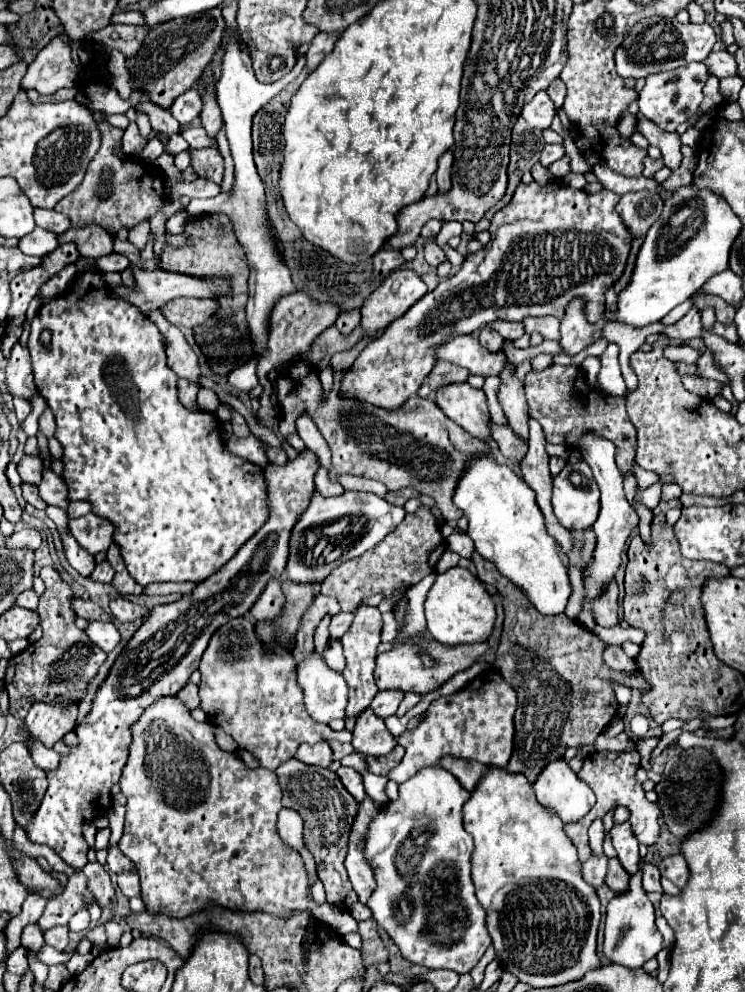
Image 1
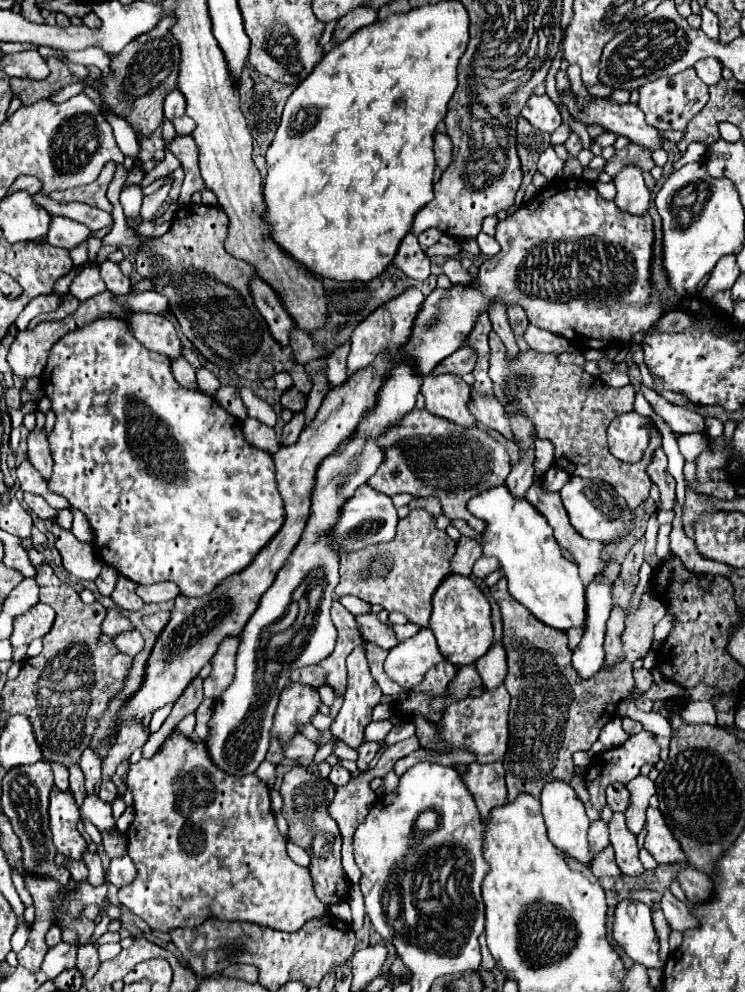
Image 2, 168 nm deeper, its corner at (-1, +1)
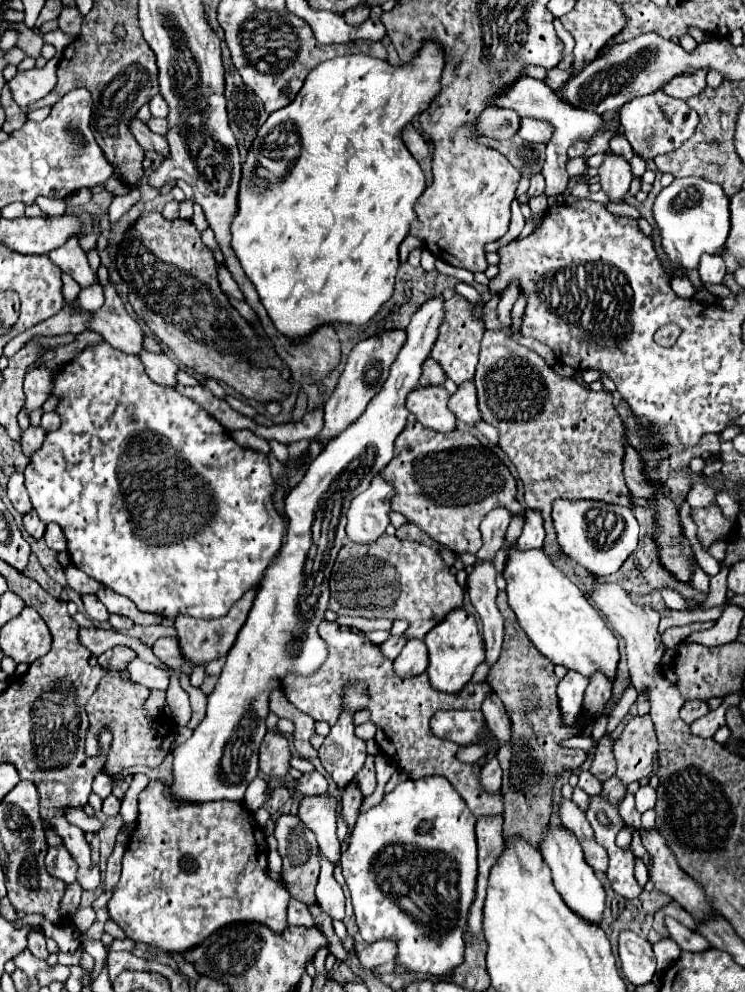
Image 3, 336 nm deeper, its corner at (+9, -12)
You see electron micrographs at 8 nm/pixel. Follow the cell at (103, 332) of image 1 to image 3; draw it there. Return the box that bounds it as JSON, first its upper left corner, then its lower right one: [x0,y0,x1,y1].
[25,341,285,619]

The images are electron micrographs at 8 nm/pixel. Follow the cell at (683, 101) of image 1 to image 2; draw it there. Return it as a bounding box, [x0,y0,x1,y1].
[637,68,709,132]

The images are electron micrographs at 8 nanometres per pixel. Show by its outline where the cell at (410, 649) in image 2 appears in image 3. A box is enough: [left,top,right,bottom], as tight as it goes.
[393,639,427,677]

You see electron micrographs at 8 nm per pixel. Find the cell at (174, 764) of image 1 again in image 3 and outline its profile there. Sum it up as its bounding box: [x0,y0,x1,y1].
[107,781,289,953]

